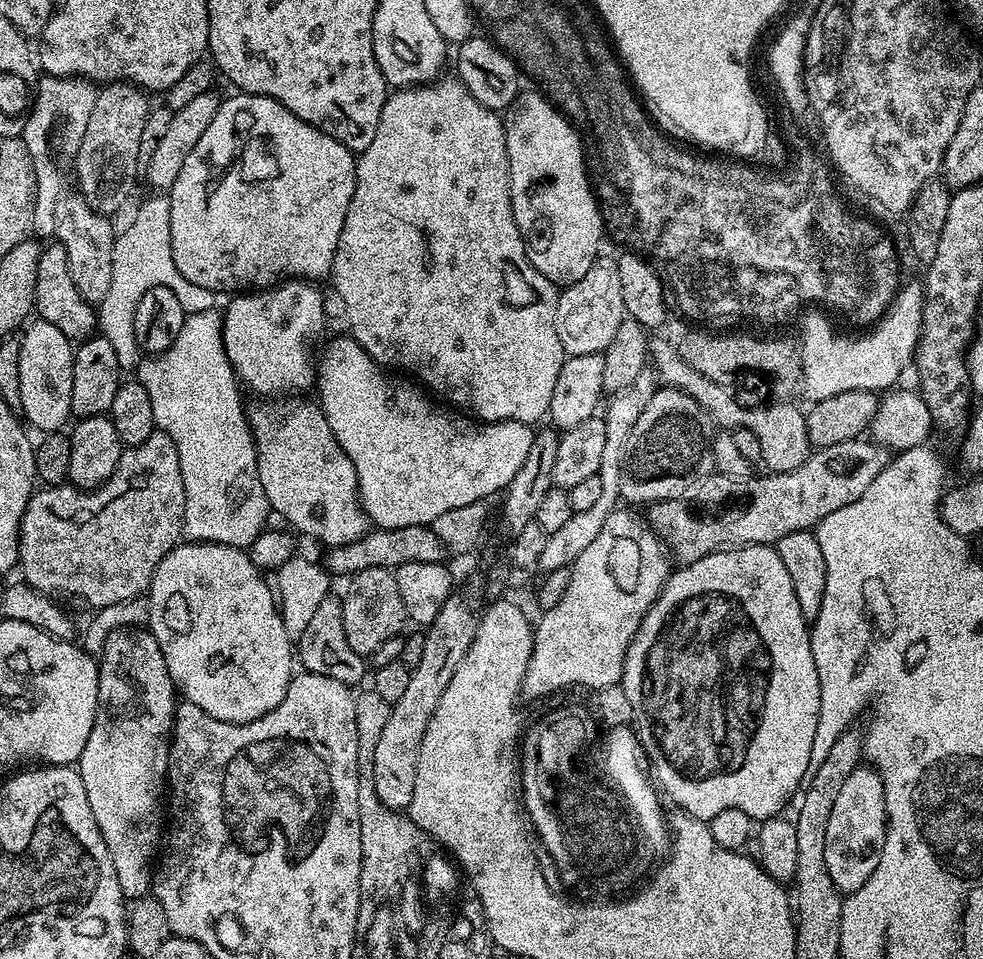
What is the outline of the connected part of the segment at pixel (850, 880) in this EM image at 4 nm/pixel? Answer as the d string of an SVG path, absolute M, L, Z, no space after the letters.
M871 766L856 768L842 785L830 813L830 822L826 822L826 870L830 870L830 882L834 882L841 894L858 890L858 886L866 886L870 874L874 874L882 858L887 829L882 778Z

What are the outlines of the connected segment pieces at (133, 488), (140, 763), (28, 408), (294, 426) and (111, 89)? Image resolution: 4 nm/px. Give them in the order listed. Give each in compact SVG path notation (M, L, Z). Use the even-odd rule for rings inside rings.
M152 432L150 438L137 448L125 447L121 451L114 474L98 488L85 490L65 482L33 491L20 523L18 568L24 571L22 580L44 596L73 596L89 604L92 610L143 597L158 562L162 562L162 558L166 558L166 554L181 543L185 506L186 494L178 450L167 433Z
M143 627L119 628L109 634L98 667L96 724L90 730L90 738L86 738L78 771L82 786L86 786L86 798L90 801L90 810L94 810L98 830L110 850L114 874L118 874L118 886L124 897L135 902L149 895L152 887L152 800L160 800L160 780L154 778L152 772L160 772L160 756L166 754L166 742L172 738L178 693L166 670L166 658L162 658L158 642L151 631Z
M41 319L35 323L29 323L20 336L22 354L18 358L18 382L22 390L22 416L29 425L41 428L41 433L51 434L63 429L63 424L67 425L72 416L70 386L74 344L58 326L50 326L50 322Z
M288 398L247 409L256 443L259 481L271 511L280 515L289 529L297 528L302 535L324 544L325 549L358 542L370 531L370 521L360 501L354 462L338 446L319 403L304 400L308 398L284 399Z
M113 81L97 91L93 113L74 157L77 191L95 212L114 215L129 198L140 170L142 131L150 111L147 95L130 84Z

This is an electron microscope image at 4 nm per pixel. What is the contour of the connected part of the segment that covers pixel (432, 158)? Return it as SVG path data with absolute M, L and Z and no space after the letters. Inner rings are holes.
M448 75L433 80L431 84L418 84L414 88L393 91L382 106L374 139L364 152L359 153L356 161L356 189L346 210L346 222L342 222L342 238L338 238L330 283L336 287L344 303L344 312L348 315L347 331L377 364L401 373L409 372L404 373L409 377L417 376L412 378L421 385L429 384L437 397L445 396L449 405L481 421L513 420L532 426L535 420L543 421L547 417L550 397L554 394L554 382L558 382L558 370L562 370L566 359L555 329L560 292L557 285L534 270L530 258L524 253L524 239L514 222L510 198L510 166L503 119L493 109L482 106L482 102L478 102L478 98L466 90L459 78Z

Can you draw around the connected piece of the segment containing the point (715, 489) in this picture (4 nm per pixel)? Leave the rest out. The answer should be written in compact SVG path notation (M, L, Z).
M868 438L838 442L838 446L826 446L815 449L806 458L798 470L763 474L751 474L745 478L713 474L705 480L698 481L686 496L660 500L656 504L647 505L646 523L664 542L665 549L673 557L680 559L681 565L698 562L698 558L708 556L711 552L719 552L726 548L743 548L745 544L775 545L776 542L794 531L815 529L816 525L826 518L826 514L834 514L834 510L842 510L842 506L850 506L866 489L882 474L882 470L890 463L889 449Z

